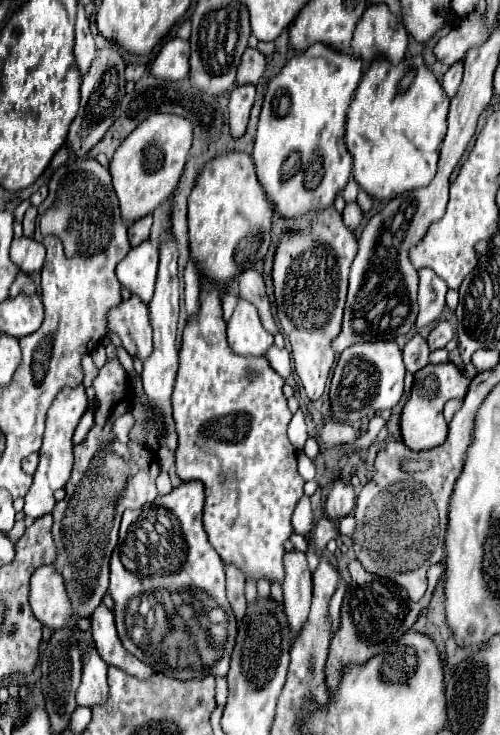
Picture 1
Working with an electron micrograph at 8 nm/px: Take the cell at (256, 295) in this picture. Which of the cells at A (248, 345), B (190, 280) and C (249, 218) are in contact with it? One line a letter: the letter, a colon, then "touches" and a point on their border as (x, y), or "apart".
A: touches (258, 315)
B: apart
C: touches (243, 271)

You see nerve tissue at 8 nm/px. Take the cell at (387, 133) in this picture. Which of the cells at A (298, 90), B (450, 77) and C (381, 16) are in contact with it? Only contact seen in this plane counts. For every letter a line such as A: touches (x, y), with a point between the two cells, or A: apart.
A: touches (345, 120)
B: touches (444, 92)
C: touches (388, 59)

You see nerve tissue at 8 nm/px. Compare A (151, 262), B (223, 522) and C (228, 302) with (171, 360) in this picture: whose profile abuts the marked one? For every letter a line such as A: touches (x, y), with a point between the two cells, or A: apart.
A: touches (156, 274)
B: touches (170, 402)
C: apart

